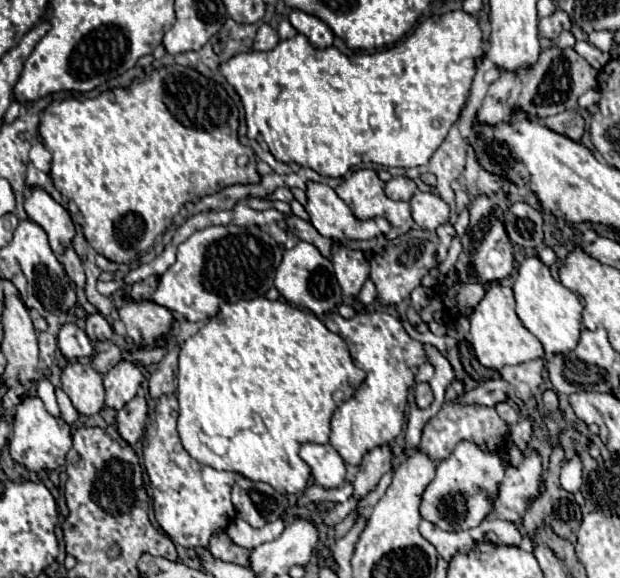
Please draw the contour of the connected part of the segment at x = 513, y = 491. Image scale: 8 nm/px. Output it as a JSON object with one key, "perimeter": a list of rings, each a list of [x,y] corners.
{"perimeter":[[[527,453],[523,465],[517,469],[507,465],[499,497],[495,499],[495,509],[489,519],[519,521],[529,507],[529,499],[539,493],[541,471],[541,457],[537,453]]]}

